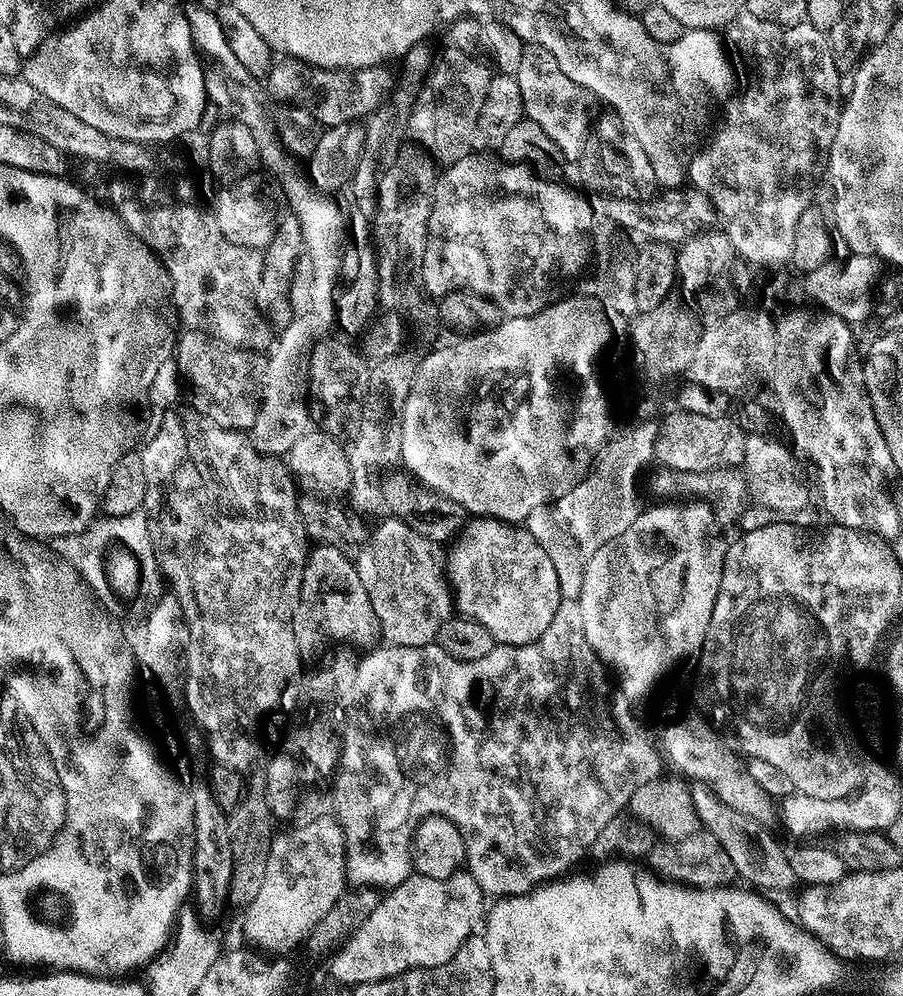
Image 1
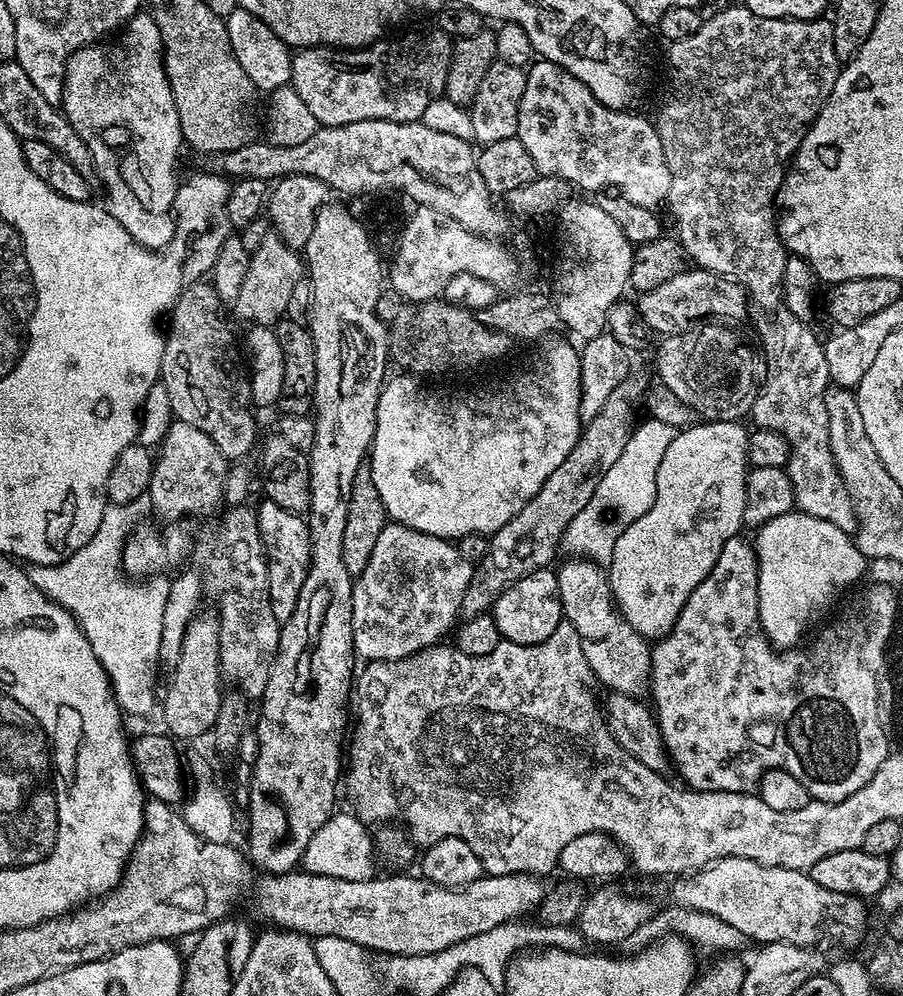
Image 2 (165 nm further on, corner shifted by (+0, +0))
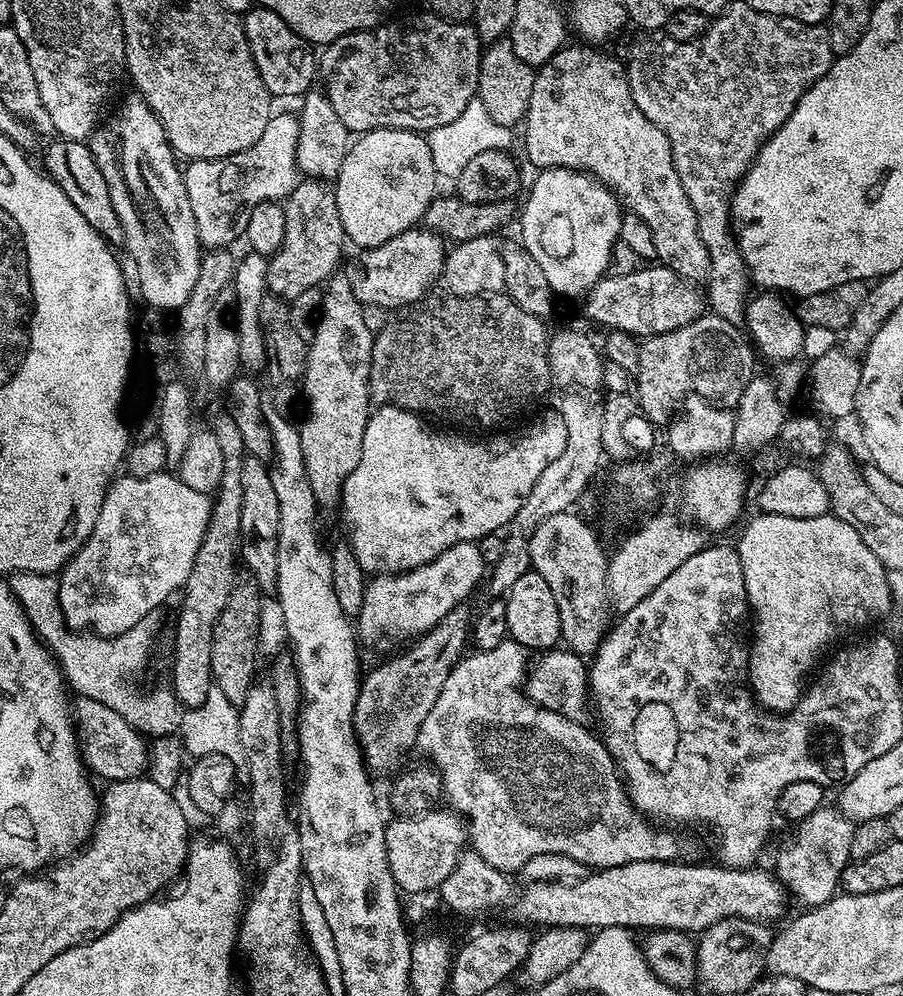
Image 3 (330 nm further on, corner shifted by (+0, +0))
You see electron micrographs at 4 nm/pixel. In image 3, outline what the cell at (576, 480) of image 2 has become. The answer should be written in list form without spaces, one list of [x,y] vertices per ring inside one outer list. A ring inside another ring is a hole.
[[[463,603],[450,610],[442,622],[413,643],[416,644],[413,648],[406,649],[389,664],[378,665],[369,676],[367,673],[363,677],[352,725],[356,741],[364,753],[365,765],[373,773],[395,773],[405,763],[404,755],[413,751],[422,722],[426,722],[426,714],[430,714],[430,706],[438,702],[438,694],[442,686],[446,686],[450,670],[465,655],[464,643],[469,643],[470,629],[474,624],[473,613],[468,613],[468,607]]]

